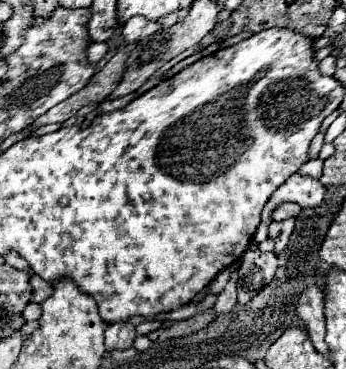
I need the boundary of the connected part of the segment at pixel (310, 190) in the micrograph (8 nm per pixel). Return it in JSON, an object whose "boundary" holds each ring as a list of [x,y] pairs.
{"boundary":[[[294,173],[292,177],[288,177],[284,181],[284,185],[280,189],[274,191],[274,195],[268,199],[264,213],[262,213],[262,223],[258,225],[258,231],[254,235],[254,241],[264,241],[268,237],[268,223],[272,221],[270,213],[272,209],[276,209],[280,203],[284,201],[292,201],[298,203],[300,207],[316,207],[318,203],[322,203],[324,199],[324,187],[318,179],[312,177],[302,177],[298,173]]]}

